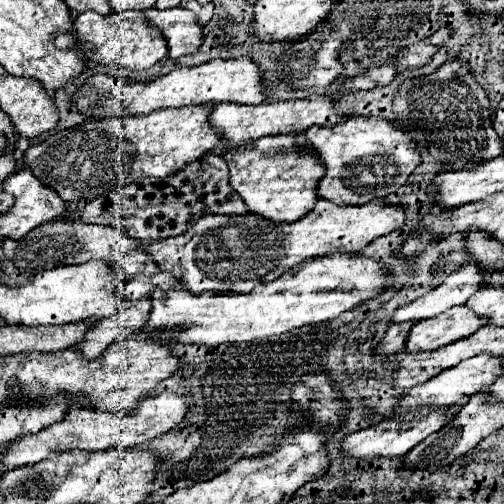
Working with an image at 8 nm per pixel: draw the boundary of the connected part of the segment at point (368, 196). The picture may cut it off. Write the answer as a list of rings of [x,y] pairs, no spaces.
[[[352,116],[332,128],[312,126],[296,134],[298,146],[310,146],[326,166],[324,178],[318,182],[318,196],[334,204],[364,204],[396,192],[412,170],[420,164],[416,144],[388,120]]]

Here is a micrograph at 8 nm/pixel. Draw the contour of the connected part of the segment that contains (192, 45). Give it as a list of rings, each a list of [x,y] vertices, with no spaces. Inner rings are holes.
[[[180,6],[168,10],[148,8],[142,10],[142,16],[152,28],[156,28],[164,36],[164,40],[168,42],[170,58],[192,54],[200,46],[202,28],[198,26],[194,12],[184,10]]]

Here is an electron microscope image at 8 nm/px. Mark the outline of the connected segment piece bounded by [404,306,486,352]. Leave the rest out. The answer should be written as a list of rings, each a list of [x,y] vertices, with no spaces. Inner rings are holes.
[[[454,306],[440,316],[416,322],[406,338],[404,350],[406,352],[436,350],[436,348],[452,344],[464,336],[474,334],[484,324],[486,324],[486,320],[482,316],[476,316],[466,306]]]

